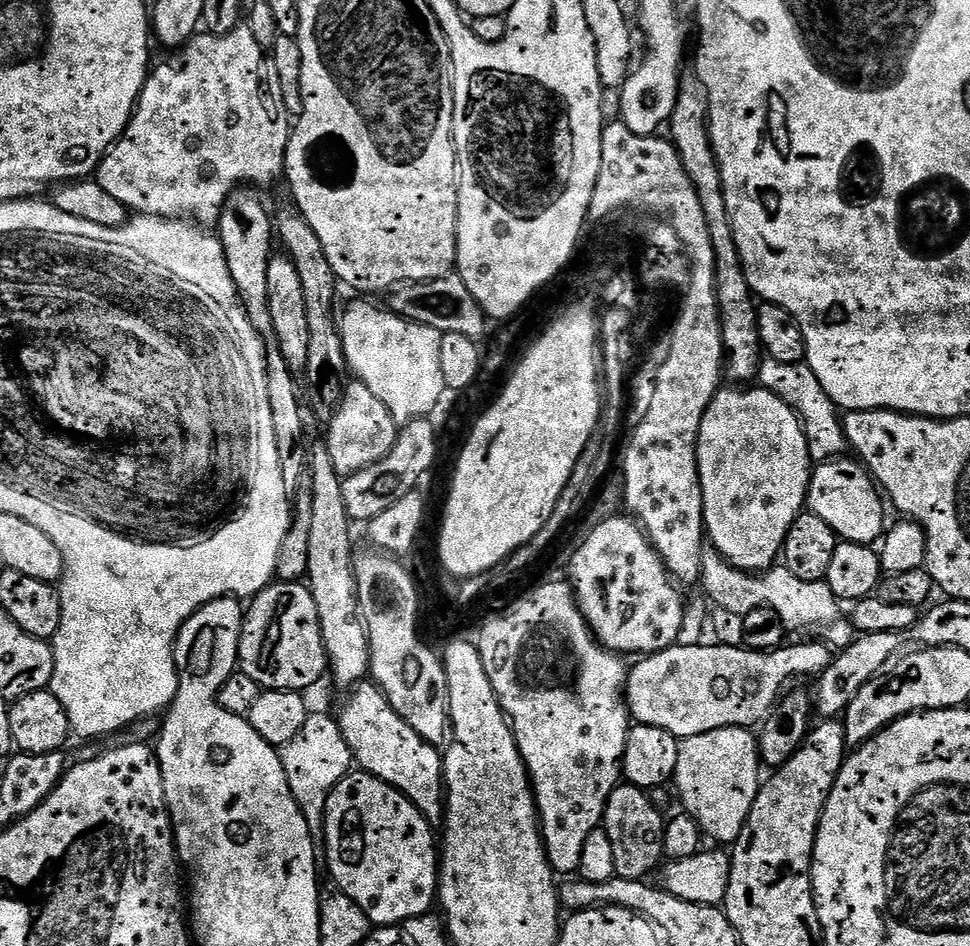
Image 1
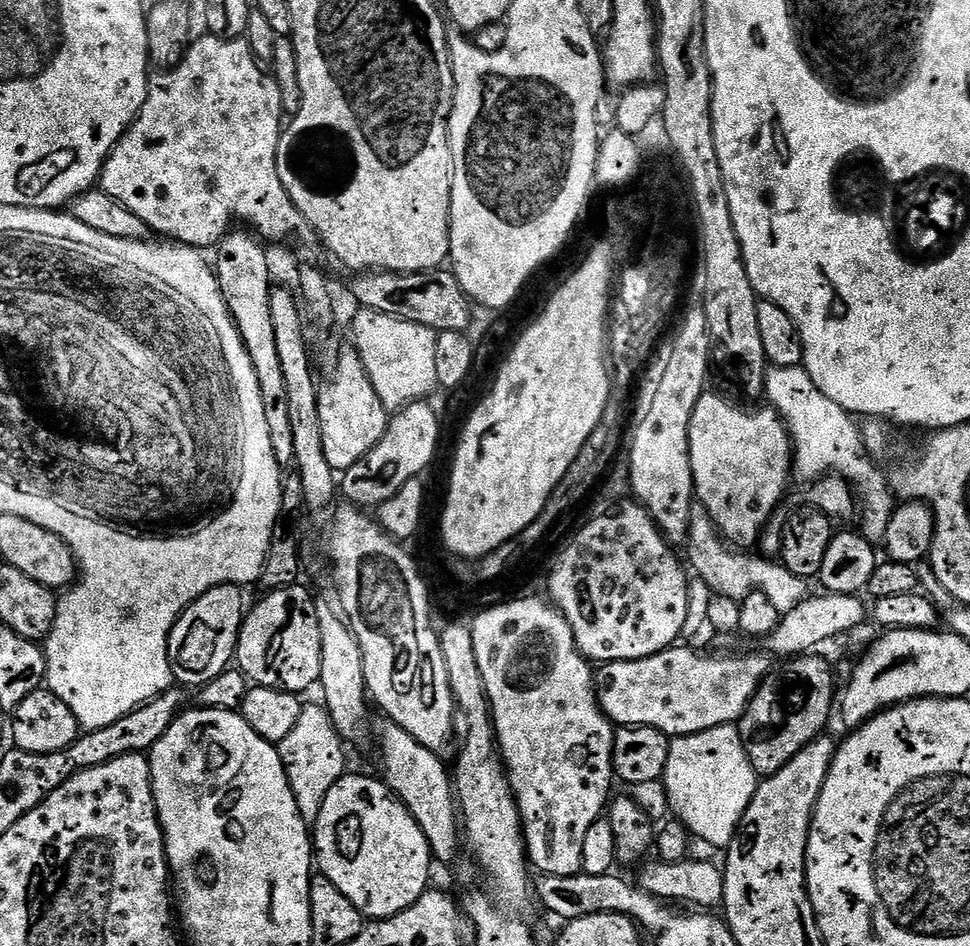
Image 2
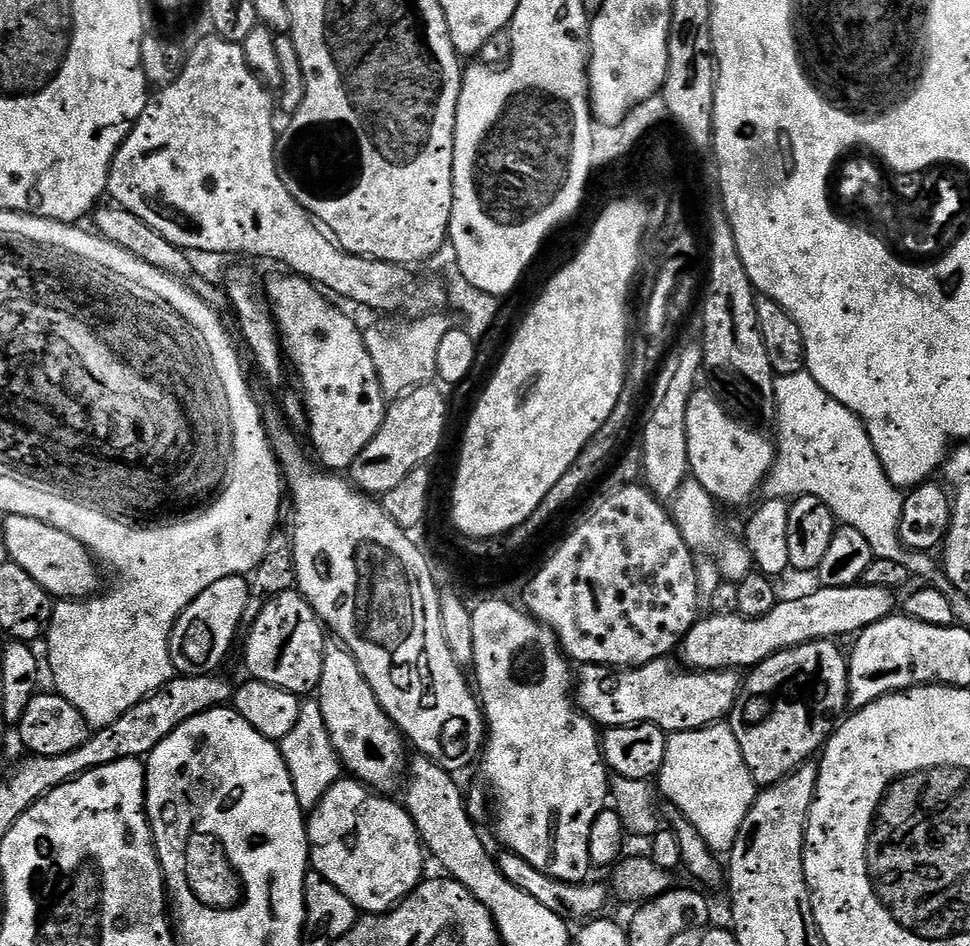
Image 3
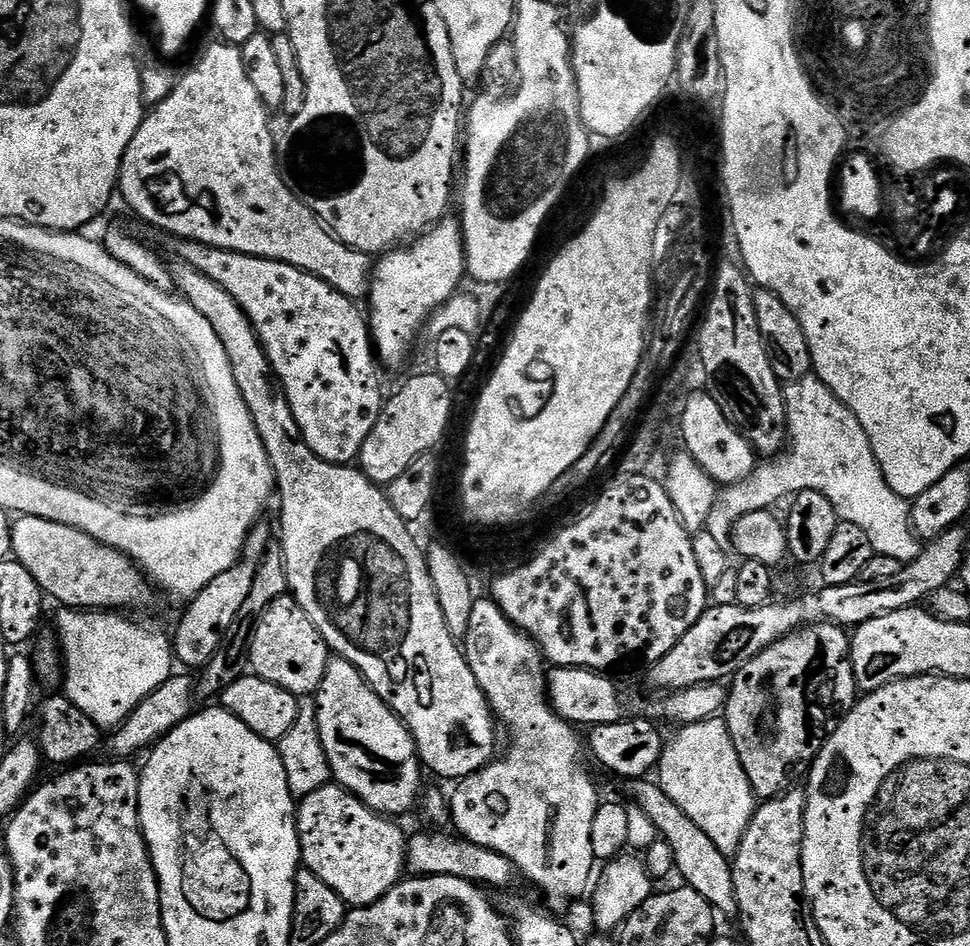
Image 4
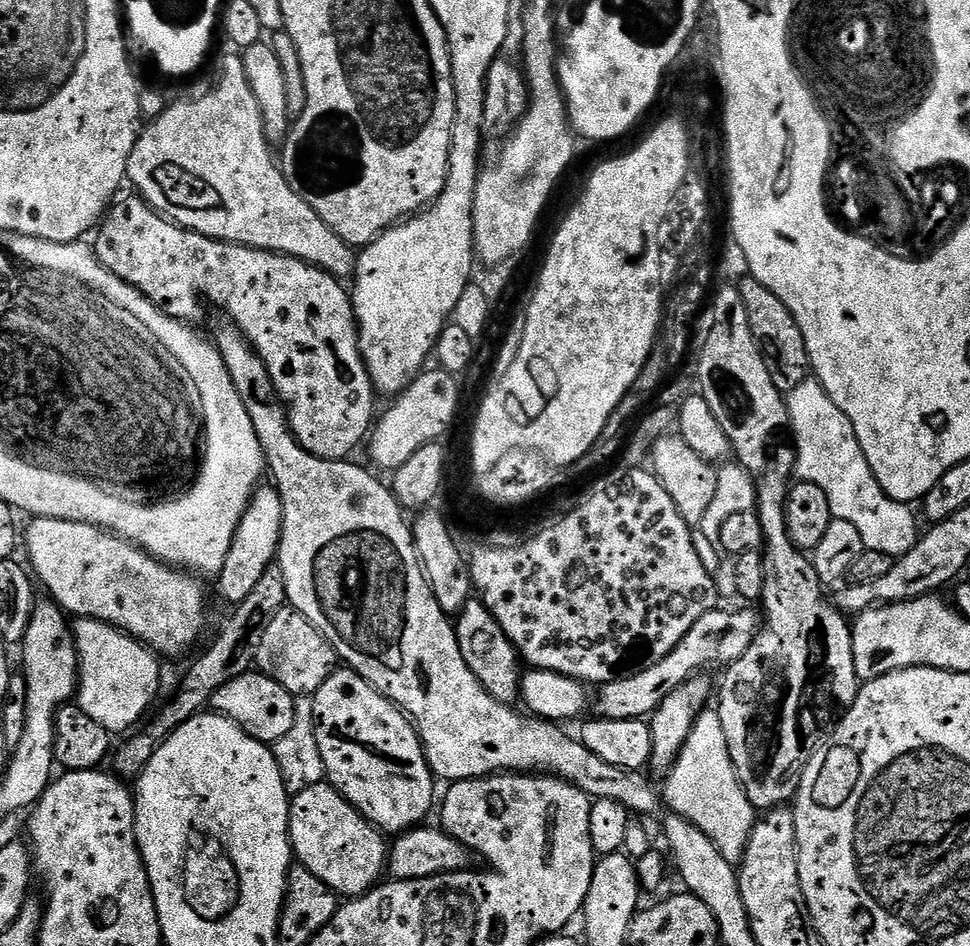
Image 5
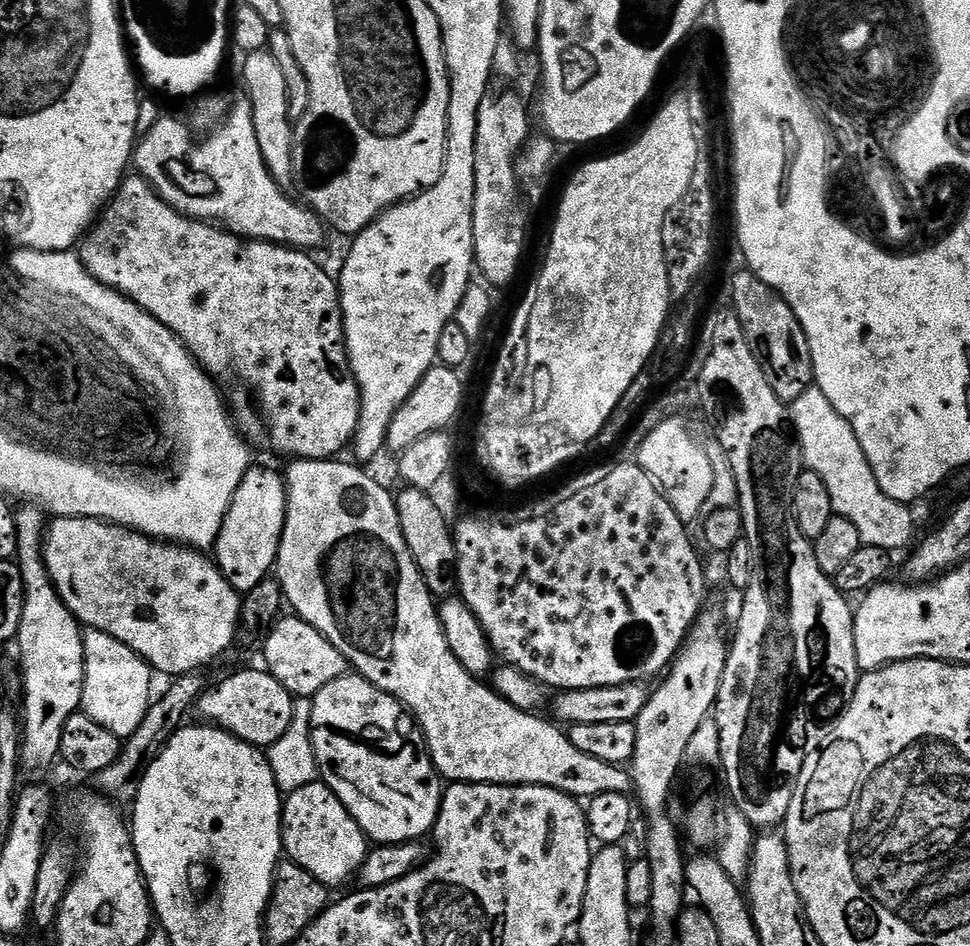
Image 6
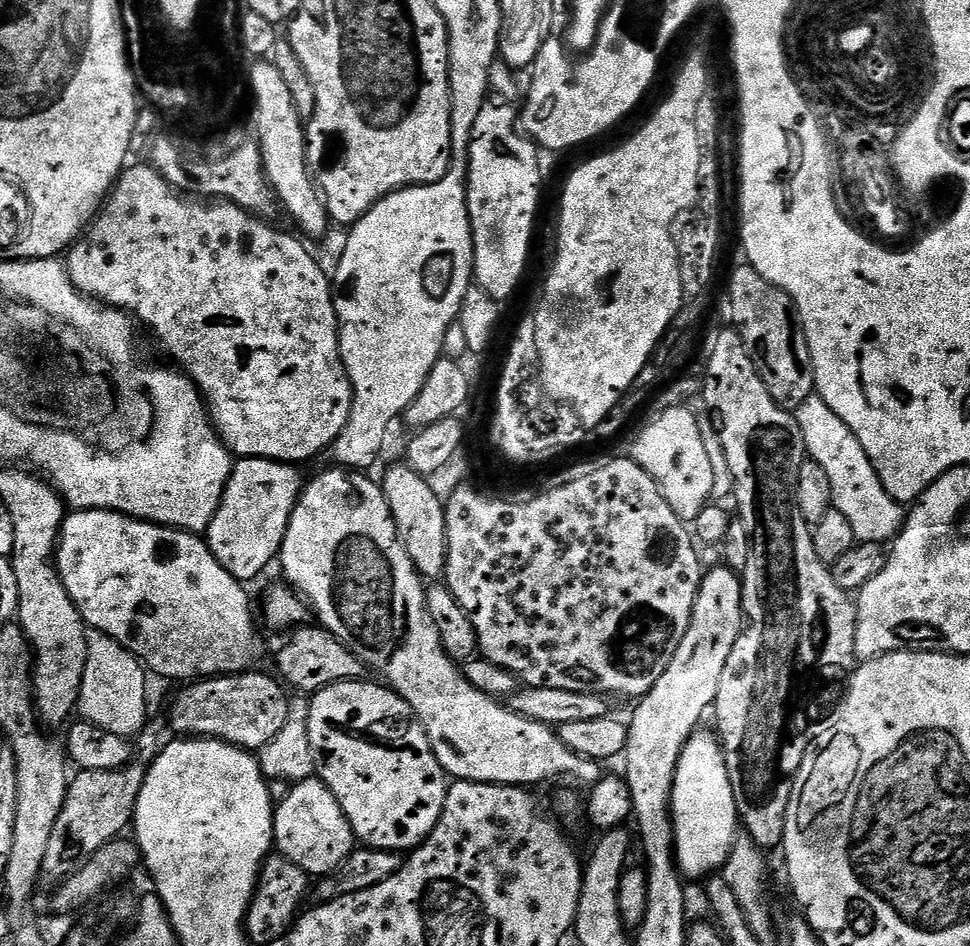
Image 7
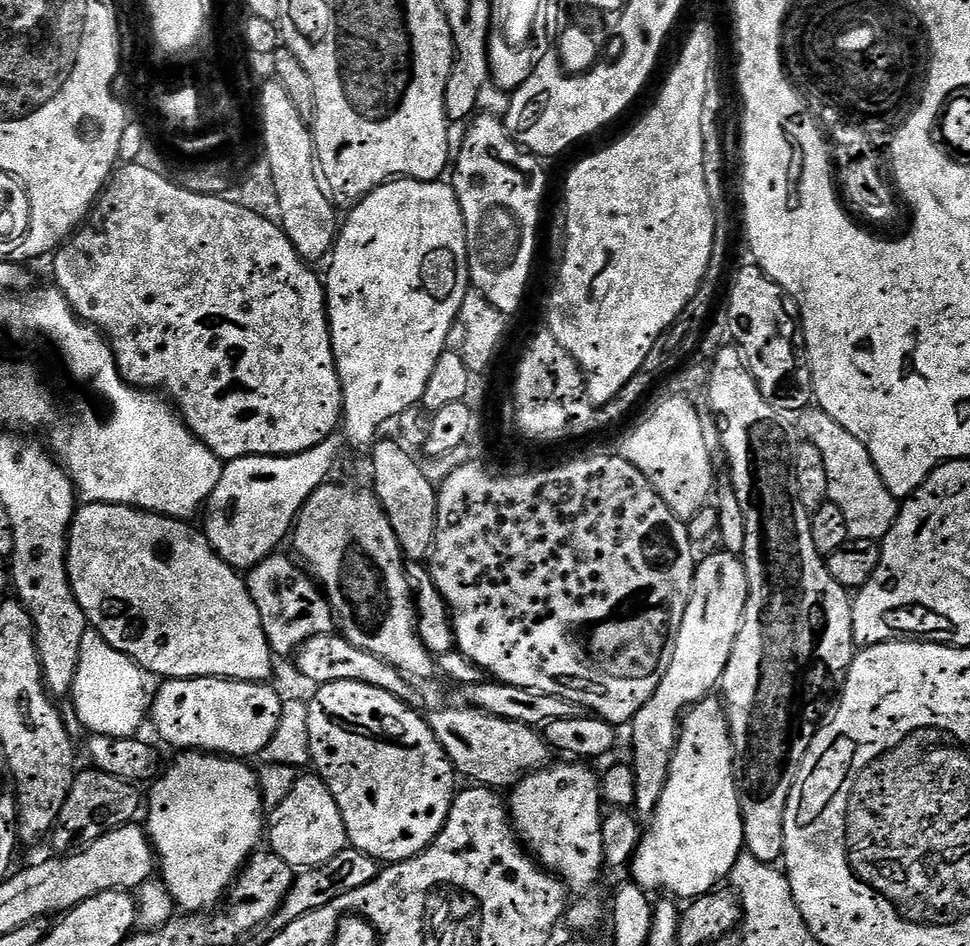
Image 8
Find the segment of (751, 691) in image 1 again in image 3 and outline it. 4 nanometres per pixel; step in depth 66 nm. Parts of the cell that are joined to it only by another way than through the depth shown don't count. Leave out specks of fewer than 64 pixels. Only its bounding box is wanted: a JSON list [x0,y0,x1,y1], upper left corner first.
[574,659,742,734]

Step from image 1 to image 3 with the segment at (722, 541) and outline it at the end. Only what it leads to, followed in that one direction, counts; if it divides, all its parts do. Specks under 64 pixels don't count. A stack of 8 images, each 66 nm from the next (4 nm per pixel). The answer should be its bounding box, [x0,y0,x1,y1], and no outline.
[686,391,774,508]

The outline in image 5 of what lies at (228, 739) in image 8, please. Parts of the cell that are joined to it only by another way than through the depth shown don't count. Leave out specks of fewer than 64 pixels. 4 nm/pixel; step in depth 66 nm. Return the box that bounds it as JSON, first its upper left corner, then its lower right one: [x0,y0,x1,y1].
[210,670,296,746]

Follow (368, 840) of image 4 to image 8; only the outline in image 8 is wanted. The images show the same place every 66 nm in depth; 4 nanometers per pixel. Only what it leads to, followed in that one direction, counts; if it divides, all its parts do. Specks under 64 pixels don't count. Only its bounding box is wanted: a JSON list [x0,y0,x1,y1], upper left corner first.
[266,775,349,870]

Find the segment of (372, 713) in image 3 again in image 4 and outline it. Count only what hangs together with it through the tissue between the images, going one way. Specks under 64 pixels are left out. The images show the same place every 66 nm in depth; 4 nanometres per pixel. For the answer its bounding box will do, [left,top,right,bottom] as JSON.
[314,659,422,818]

